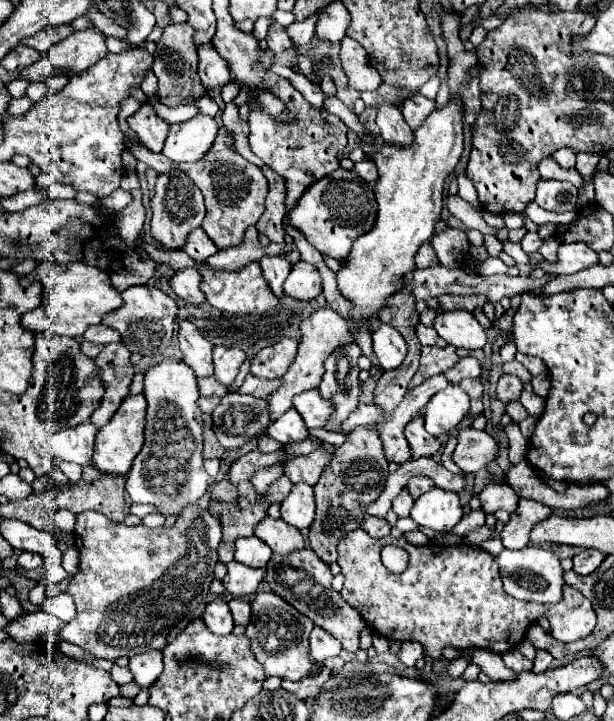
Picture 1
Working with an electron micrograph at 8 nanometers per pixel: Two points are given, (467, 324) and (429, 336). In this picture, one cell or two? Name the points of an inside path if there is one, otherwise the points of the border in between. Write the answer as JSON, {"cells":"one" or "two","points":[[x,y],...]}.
{"cells":"two","points":[[433,326],[435,328],[435,331],[437,331],[437,333],[448,344]]}

